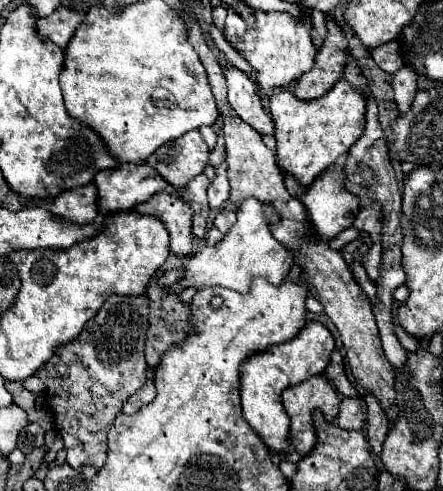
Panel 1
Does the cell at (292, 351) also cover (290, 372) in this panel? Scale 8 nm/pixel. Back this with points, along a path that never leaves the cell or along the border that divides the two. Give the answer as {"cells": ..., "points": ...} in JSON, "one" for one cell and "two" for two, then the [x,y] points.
{"cells":"one","points":[[293,362]]}

